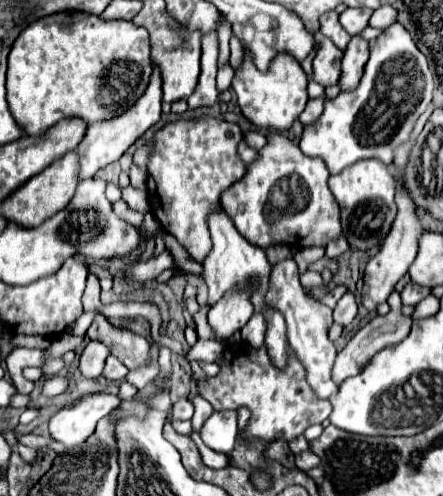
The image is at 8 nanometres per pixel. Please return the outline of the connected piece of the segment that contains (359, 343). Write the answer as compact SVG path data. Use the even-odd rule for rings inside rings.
M391 296L389 300L389 306L391 306L391 312L387 316L379 316L379 318L371 318L349 342L347 346L337 354L335 358L335 364L333 364L333 370L331 370L331 378L333 382L339 386L343 380L347 380L349 376L355 376L359 374L365 364L375 356L375 352L379 352L381 348L389 346L389 344L395 344L395 342L401 342L403 338L407 338L409 330L411 330L411 318L403 316L401 314L401 298L397 300L397 296Z

